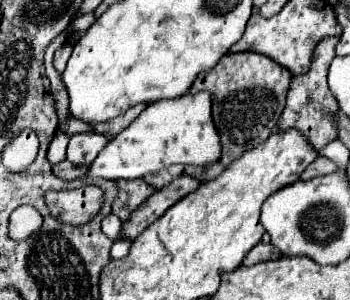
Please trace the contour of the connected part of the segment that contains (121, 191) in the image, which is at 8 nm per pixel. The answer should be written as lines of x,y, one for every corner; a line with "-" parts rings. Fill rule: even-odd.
136,179
136,181
118,181
118,197
112,205
114,215
120,217
120,221
128,221
130,215
154,193
154,189
144,181
144,179

